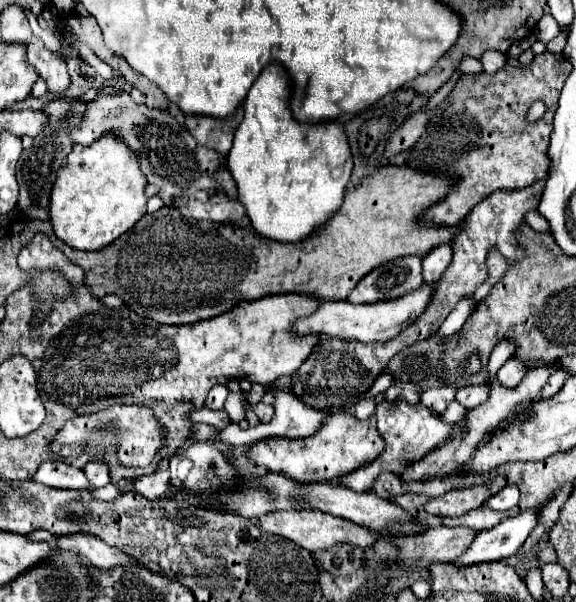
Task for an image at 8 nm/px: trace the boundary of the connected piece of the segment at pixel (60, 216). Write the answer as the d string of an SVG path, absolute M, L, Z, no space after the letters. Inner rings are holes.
M104 134L102 138L94 140L88 146L76 144L74 150L68 154L66 164L58 170L58 178L54 182L50 194L50 222L54 234L68 246L76 250L100 250L112 244L120 234L128 232L144 214L146 214L146 190L148 180L140 170L138 156L134 150L112 134Z

